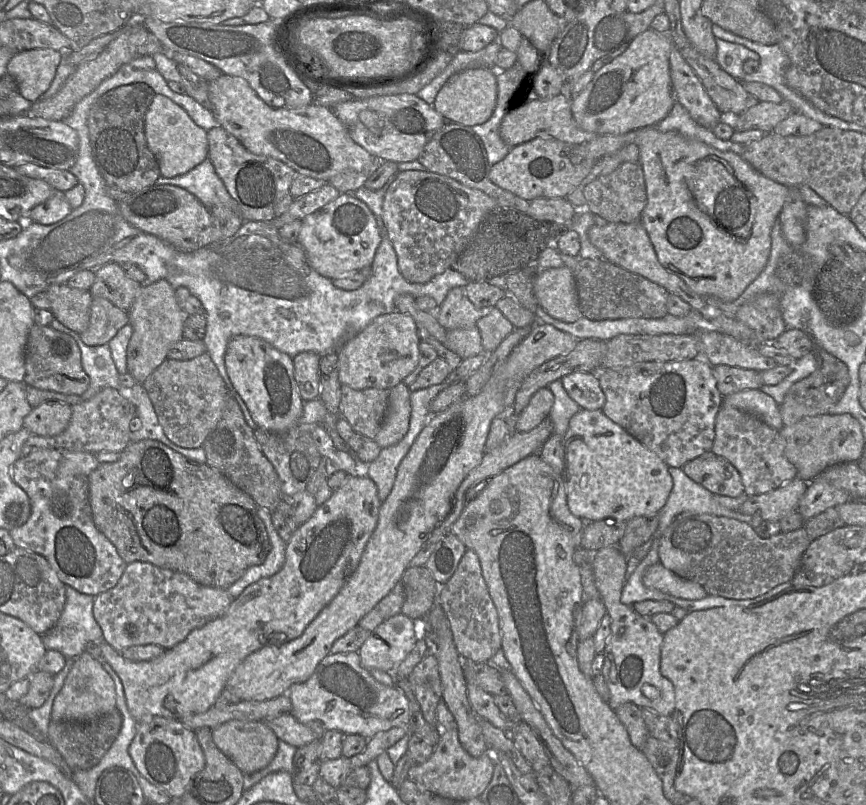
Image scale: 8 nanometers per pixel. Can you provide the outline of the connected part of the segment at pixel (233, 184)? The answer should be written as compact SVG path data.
M221 126L207 131L207 141L208 158L230 195L238 202L244 220L271 222L289 209L294 201L290 191L296 174L294 169L280 160L248 151Z

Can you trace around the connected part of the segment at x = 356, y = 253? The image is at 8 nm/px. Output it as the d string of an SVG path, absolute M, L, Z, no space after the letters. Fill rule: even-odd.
M340 193L336 199L302 220L298 244L304 249L309 265L320 275L333 280L369 269L382 238L383 233L369 207L353 193Z

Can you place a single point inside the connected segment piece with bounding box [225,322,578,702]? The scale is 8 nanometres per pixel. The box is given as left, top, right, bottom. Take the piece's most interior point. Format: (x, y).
(452, 443)

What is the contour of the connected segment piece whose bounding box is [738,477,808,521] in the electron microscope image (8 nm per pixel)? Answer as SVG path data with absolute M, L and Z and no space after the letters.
M796 477L770 492L750 496L738 511L751 516L758 514L765 521L780 521L798 508L807 489L808 483Z

